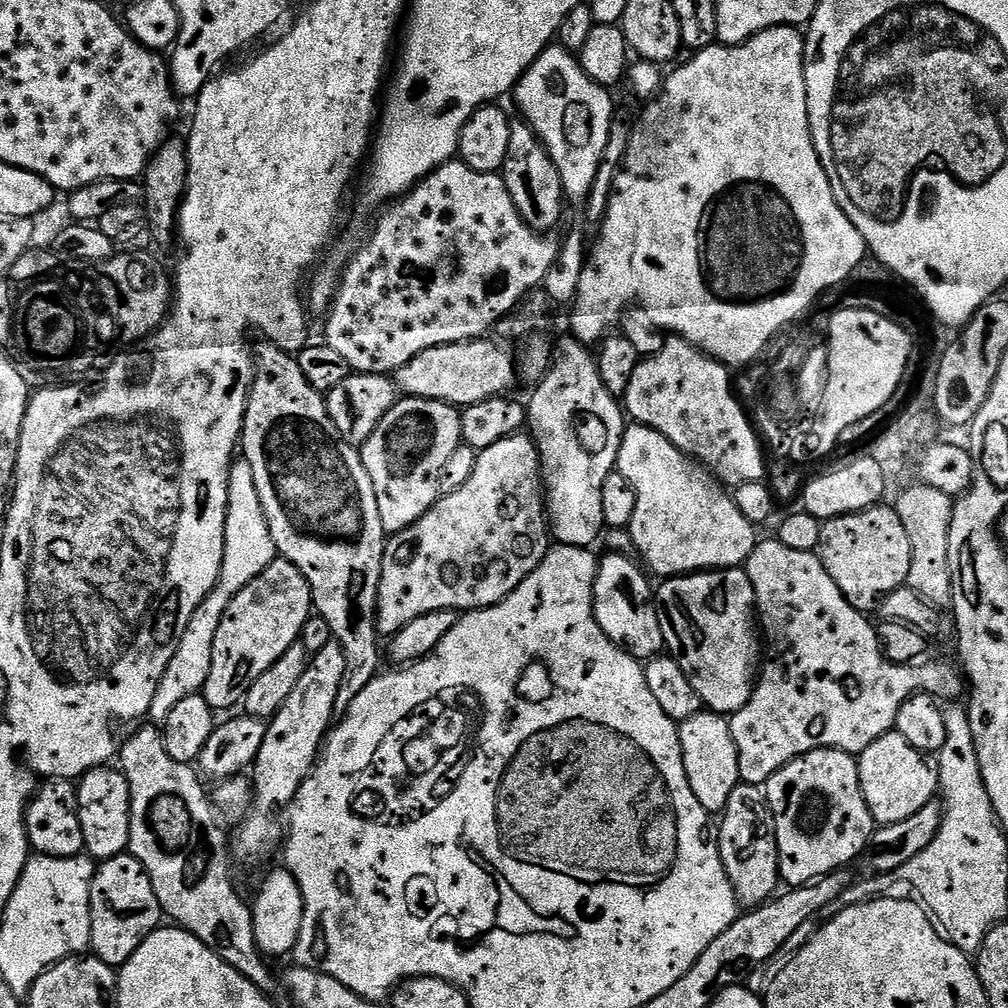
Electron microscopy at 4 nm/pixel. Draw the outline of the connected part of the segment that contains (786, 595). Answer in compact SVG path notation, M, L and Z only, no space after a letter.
M772 538L772 540L761 539L757 543L756 549L750 554L746 571L750 582L754 586L758 624L762 629L763 639L764 636L768 639L768 648L766 644L768 661L765 664L763 661L762 667L759 669L758 679L755 681L752 690L752 697L748 699L746 706L742 706L742 710L731 713L730 716L732 733L734 734L734 746L738 750L738 770L743 783L757 786L767 785L768 779L778 769L786 767L791 760L797 760L798 757L805 756L806 753L813 752L816 748L836 748L840 752L851 752L853 754L864 752L875 740L882 738L887 732L895 729L898 710L902 706L902 702L906 702L911 696L924 693L929 696L943 698L943 696L956 696L959 694L960 684L962 688L962 680L955 667L952 669L948 664L928 664L929 662L921 663L919 666L892 664L890 661L885 660L884 651L880 648L880 639L876 637L877 625L875 623L871 624L864 617L867 615L861 609L854 607L842 594L842 590L838 590L834 578L830 578L826 566L822 566L822 562L816 552L790 550L790 546L781 544L779 539L776 538Z

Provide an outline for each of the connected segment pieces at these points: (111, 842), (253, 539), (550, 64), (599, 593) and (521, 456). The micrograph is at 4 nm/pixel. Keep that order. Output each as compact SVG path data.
M93 768L91 772L84 773L79 777L76 789L84 852L97 862L125 855L130 842L130 786L123 771L113 768Z
M243 462L233 463L228 474L228 509L226 510L226 526L224 527L224 561L220 571L220 580L214 590L198 606L198 610L190 618L186 630L180 639L178 650L172 659L172 668L200 668L206 670L210 666L210 658L214 650L214 634L218 634L218 626L224 617L224 611L242 589L262 570L269 568L278 559L274 546L274 538L270 538L268 523L258 498L258 490L254 486L254 474L250 466Z
M549 46L543 54L524 71L523 78L516 83L514 97L520 107L519 115L525 124L538 134L544 148L550 154L554 166L558 166L558 174L562 178L565 197L576 204L583 205L590 190L594 186L594 178L598 178L598 166L604 157L606 142L610 138L610 126L614 123L612 116L612 96L607 87L589 78L573 53L559 46Z
M607 555L599 557L592 587L592 605L598 626L622 651L641 662L653 660L665 651L662 626L656 613L654 584L644 577L645 569L635 559L632 561L631 555Z
M517 434L506 438L502 442L494 442L486 450L476 453L474 462L474 474L470 474L470 479L462 485L462 490L454 490L454 494L441 496L436 505L427 512L414 526L406 530L389 535L384 545L384 561L382 562L382 578L380 579L380 589L378 590L378 611L376 622L381 629L384 628L388 634L395 633L404 625L414 622L414 618L422 618L431 612L454 612L463 614L469 610L478 608L488 608L492 604L497 604L499 600L514 591L528 575L542 562L542 558L547 554L550 547L550 525L546 519L546 497L544 494L544 482L540 470L540 455L536 449L536 441L528 434Z

